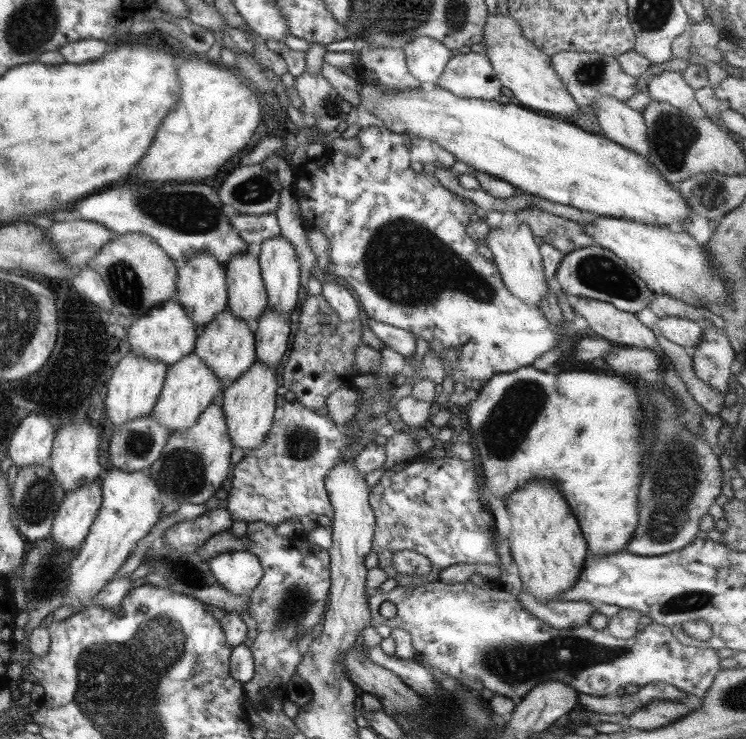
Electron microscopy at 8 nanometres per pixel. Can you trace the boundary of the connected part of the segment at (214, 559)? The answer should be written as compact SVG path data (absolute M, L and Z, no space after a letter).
M243 551L221 552L211 556L206 563L215 582L231 594L254 593L263 569L257 557Z

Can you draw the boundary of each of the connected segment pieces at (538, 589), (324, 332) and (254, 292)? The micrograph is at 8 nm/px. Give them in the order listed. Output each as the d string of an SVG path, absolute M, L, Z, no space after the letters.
M543 480L530 481L525 487L507 494L504 508L511 529L506 539L525 592L533 598L557 601L561 592L575 584L588 548L569 506L549 484L551 482Z
M307 295L300 306L297 332L291 352L285 360L281 387L293 392L295 401L314 412L323 412L326 399L337 389L354 389L352 381L359 377L353 370L354 351L361 343L361 322L358 318L341 321L329 303L319 295Z
M247 250L239 252L229 258L224 267L226 274L227 302L226 308L239 320L243 320L247 325L255 325L261 312L268 306L267 296L263 280L261 280L261 270L258 258L251 256Z

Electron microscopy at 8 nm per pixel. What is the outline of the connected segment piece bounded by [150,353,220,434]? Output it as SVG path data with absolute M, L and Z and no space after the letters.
M190 353L176 364L166 368L164 384L155 407L150 416L155 423L167 428L167 432L183 432L197 421L197 418L208 408L219 392L219 382L214 375L200 362L200 359Z

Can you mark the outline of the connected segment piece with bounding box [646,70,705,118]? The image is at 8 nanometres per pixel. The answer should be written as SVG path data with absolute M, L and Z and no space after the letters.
M663 70L649 79L646 90L651 99L667 102L685 111L691 118L701 118L705 115L697 104L694 90L683 80L679 71Z

